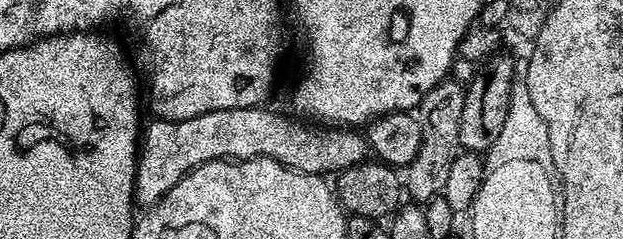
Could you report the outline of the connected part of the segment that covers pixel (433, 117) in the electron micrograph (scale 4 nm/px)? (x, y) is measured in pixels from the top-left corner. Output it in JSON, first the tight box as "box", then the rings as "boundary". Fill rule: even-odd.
{"box":[403,78,465,206],"boundary":[[[446,78],[441,83],[436,84],[421,100],[419,105],[419,119],[421,122],[419,154],[409,164],[403,176],[403,188],[407,193],[408,199],[418,205],[424,206],[428,204],[430,200],[434,200],[436,196],[442,195],[445,191],[447,174],[451,174],[451,162],[455,162],[455,158],[462,151],[461,143],[459,142],[459,122],[463,118],[464,101],[465,88],[462,85],[457,85],[453,78]]]}

